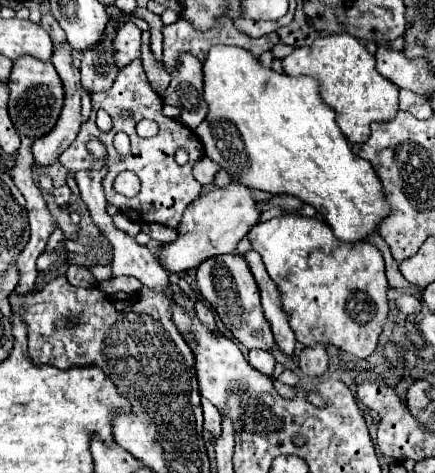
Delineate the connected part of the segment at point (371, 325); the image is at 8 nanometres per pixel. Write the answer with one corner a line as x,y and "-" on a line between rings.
284,213
280,217
254,225
248,231
248,239
252,243
252,249
260,253
268,275
278,285
284,311
290,317
290,327
302,345
336,345
356,359
366,359
374,353
378,335
388,315
388,281
384,275
384,259
376,245
368,241
342,243
334,237
332,229
326,223
294,213

